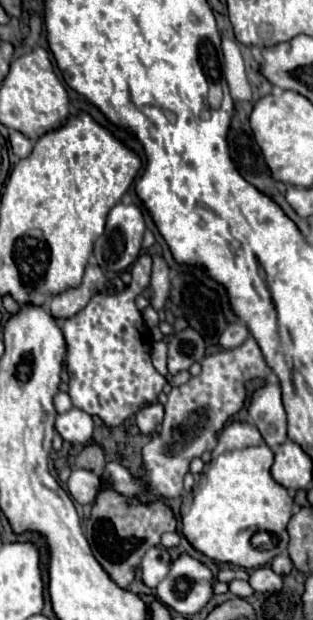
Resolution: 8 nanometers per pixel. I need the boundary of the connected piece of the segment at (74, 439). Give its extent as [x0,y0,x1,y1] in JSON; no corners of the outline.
[55,407,93,445]

